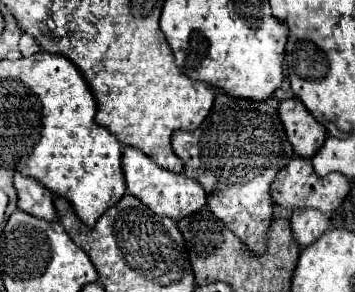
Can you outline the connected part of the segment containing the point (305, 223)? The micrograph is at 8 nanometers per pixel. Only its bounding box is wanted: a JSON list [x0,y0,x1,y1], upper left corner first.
[291,209,329,247]

